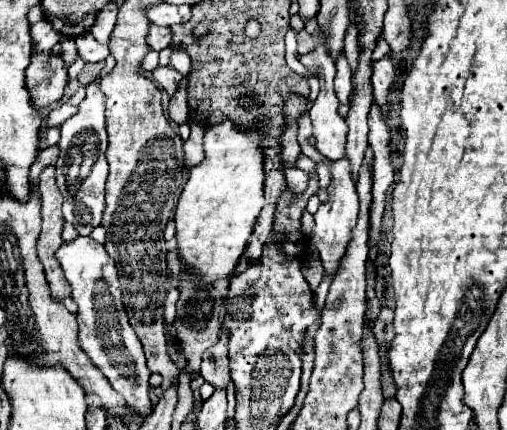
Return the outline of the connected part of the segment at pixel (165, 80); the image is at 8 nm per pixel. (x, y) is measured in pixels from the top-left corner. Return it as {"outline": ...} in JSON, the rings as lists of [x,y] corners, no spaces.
{"outline":[[[158,65],[154,71],[152,71],[152,77],[154,77],[154,81],[168,93],[168,97],[172,97],[172,93],[176,91],[176,87],[178,87],[178,83],[180,83],[180,79],[182,79],[182,75],[174,69],[174,67],[162,67],[162,65]]]}

